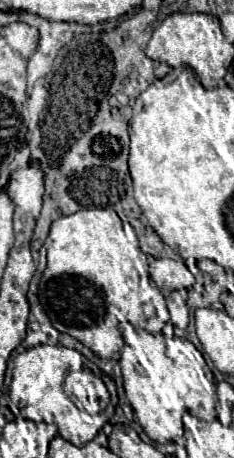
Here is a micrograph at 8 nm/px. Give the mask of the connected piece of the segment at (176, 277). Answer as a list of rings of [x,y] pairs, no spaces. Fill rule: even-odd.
[[[150,258],[150,278],[162,292],[172,292],[180,288],[192,288],[194,276],[182,260],[170,258]]]

